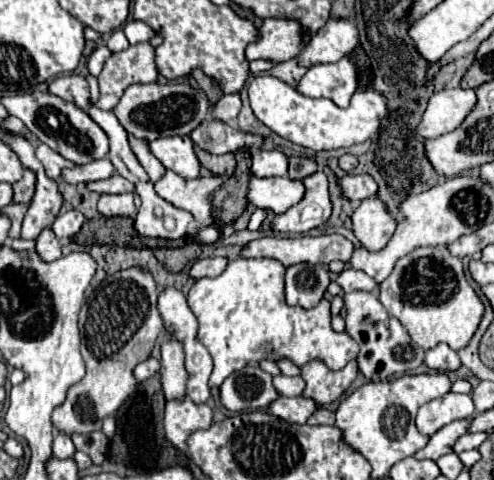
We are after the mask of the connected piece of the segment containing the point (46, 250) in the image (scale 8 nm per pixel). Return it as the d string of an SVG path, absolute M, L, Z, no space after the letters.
M44 228L40 232L40 236L36 238L36 252L40 254L42 260L46 262L52 262L52 260L58 260L62 254L60 254L60 242L58 238L54 236L52 228Z

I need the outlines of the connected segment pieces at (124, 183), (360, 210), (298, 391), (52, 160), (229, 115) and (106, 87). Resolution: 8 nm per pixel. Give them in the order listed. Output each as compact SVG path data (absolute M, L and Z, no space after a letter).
M118 174L110 176L110 178L106 178L106 180L90 182L90 184L86 184L86 188L92 190L92 192L98 192L98 194L122 194L122 192L134 192L134 186L132 186L126 178L122 178L122 176L118 176Z
M380 198L362 200L362 204L352 214L352 232L370 252L382 250L390 242L394 228L396 220Z
M274 376L274 388L282 394L282 396L302 396L306 382L302 380L302 376Z
M38 144L36 158L42 162L42 166L46 170L46 176L52 178L52 180L60 180L62 178L62 170L74 168L74 164L70 160L66 160L64 156L60 156L58 152L54 152L46 144Z
M226 94L224 98L218 100L218 104L214 106L214 118L222 120L222 122L230 122L236 120L238 112L242 108L242 100L240 94Z
M150 42L116 52L104 62L104 68L98 76L100 98L96 100L96 106L100 110L112 110L128 86L158 82L158 76L156 50Z

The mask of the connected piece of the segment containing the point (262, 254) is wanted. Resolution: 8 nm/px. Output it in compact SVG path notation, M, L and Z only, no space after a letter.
M328 234L328 236L298 236L298 238L258 238L258 240L252 240L248 244L244 244L240 248L240 256L242 258L272 258L272 260L278 260L282 266L294 266L294 264L300 264L300 262L308 262L308 264L324 264L328 266L332 260L342 260L342 262L348 262L352 254L352 244L340 236L340 234Z

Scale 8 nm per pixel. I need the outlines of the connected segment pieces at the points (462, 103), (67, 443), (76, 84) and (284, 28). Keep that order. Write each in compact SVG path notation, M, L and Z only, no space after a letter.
M454 88L436 92L428 102L422 122L418 124L418 134L430 140L452 132L454 128L458 128L458 124L462 124L462 120L466 120L476 102L478 98L474 90Z
M54 430L54 442L52 442L52 452L56 458L72 458L72 454L76 452L70 436L66 436L64 432Z
M68 74L68 76L58 76L48 84L48 92L54 96L60 96L66 102L72 102L78 108L88 108L90 104L90 92L88 92L88 82L84 76L78 74Z
M268 18L260 28L262 38L246 48L246 58L256 60L272 60L272 62L286 62L296 58L302 48L312 38L312 32L306 32L298 20L278 20Z

